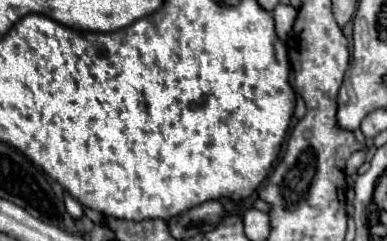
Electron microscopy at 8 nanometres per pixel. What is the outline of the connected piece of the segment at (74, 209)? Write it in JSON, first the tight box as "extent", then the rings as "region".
{"extent":[64,191,84,219],"region":[[[64,191],[64,203],[66,203],[68,213],[70,213],[74,219],[80,219],[80,217],[82,217],[82,211],[84,211],[82,205],[80,205],[70,193],[66,193],[66,191]]]}

